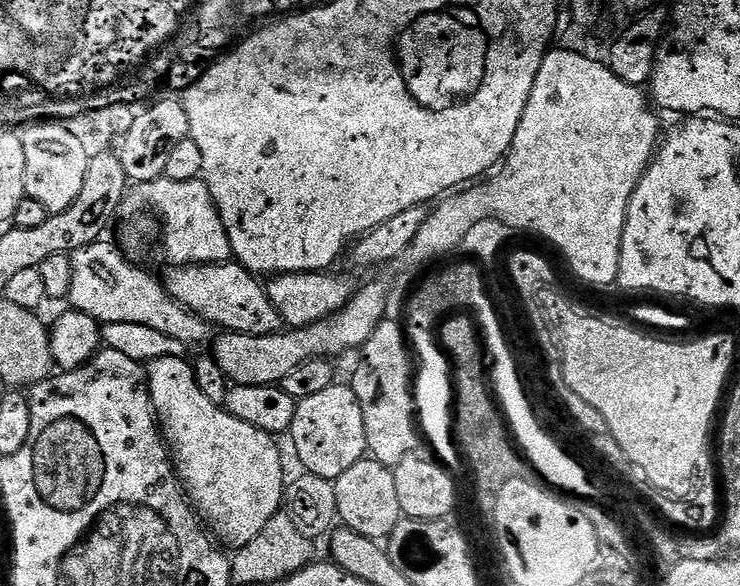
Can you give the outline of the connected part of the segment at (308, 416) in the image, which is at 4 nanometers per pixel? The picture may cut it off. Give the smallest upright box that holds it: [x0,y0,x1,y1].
[290,382,368,482]

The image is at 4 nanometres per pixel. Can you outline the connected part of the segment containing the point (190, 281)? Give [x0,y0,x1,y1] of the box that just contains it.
[166,262,285,336]

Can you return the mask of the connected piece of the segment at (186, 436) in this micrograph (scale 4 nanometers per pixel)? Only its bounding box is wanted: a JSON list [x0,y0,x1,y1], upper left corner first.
[146,358,285,550]

